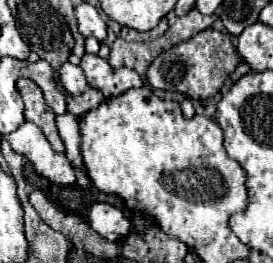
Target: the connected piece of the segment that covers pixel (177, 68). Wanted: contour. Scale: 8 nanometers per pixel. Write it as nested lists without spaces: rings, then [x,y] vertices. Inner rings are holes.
[[[207,28],[199,34],[195,34],[193,38],[161,52],[149,66],[147,80],[149,80],[151,88],[173,90],[173,92],[185,94],[187,98],[193,98],[193,100],[207,100],[221,90],[225,78],[237,68],[239,62],[241,62],[241,56],[233,46],[231,36],[223,34],[219,30]]]

